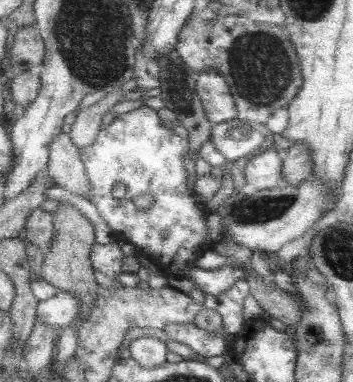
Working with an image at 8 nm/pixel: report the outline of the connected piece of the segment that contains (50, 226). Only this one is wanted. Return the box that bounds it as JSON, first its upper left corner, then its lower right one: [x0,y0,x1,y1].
[24,208,56,252]

